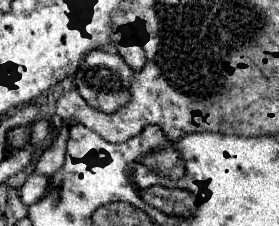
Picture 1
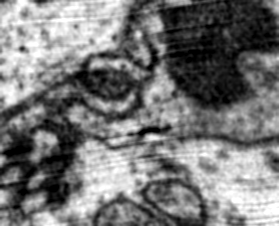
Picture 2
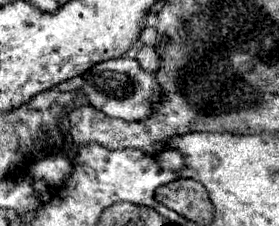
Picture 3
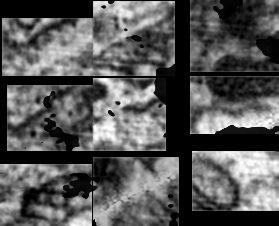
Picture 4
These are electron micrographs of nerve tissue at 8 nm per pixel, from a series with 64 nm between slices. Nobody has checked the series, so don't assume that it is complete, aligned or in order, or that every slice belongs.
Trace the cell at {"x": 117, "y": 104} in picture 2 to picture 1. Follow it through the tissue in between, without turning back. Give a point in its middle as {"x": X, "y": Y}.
{"x": 103, "y": 81}

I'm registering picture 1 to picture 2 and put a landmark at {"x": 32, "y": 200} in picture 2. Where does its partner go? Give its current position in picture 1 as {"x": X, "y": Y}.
{"x": 34, "y": 195}

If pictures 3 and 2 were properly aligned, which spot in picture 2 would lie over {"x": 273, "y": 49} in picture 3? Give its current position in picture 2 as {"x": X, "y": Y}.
{"x": 275, "y": 43}

